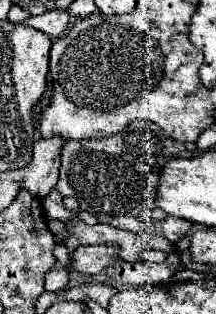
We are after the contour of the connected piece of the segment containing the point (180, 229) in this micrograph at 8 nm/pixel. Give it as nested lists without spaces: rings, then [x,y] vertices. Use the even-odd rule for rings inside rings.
[[[166,217],[162,221],[162,235],[170,241],[170,243],[178,243],[188,231],[190,231],[192,223],[188,223],[186,219],[176,219],[176,217]]]

